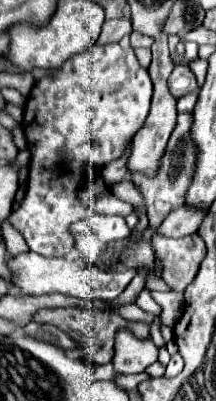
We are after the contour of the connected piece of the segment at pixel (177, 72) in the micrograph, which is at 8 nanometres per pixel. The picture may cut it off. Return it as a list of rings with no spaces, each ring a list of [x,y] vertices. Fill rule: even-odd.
[[[180,40],[176,47],[178,53],[178,61],[175,64],[170,78],[168,78],[168,86],[170,86],[170,94],[178,100],[182,98],[184,94],[190,94],[190,92],[196,92],[198,90],[198,84],[196,84],[196,78],[192,74],[192,70],[188,68],[188,65],[184,64],[184,42]]]

